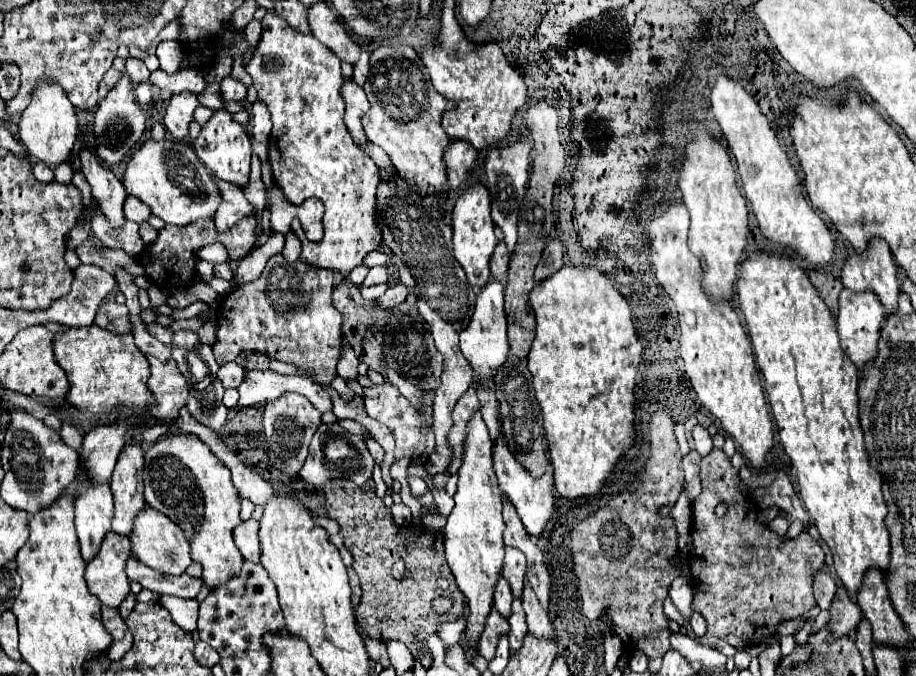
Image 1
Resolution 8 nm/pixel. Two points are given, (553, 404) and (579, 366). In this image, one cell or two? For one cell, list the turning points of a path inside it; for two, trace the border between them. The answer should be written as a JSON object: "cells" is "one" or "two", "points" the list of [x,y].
{"cells":"one","points":[[557,382]]}

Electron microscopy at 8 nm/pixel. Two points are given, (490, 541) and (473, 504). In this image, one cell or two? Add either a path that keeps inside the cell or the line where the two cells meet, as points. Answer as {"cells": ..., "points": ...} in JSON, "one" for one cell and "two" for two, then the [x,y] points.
{"cells":"one","points":[[492,525]]}

